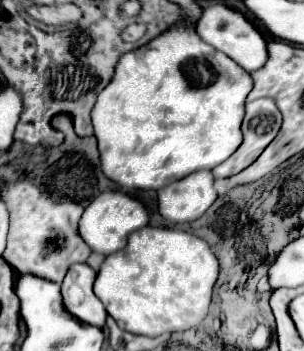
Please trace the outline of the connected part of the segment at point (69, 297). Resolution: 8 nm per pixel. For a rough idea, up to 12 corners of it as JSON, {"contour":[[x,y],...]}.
{"contour":[[73,265],[61,285],[65,309],[103,329],[107,311],[93,283],[97,271]]}

